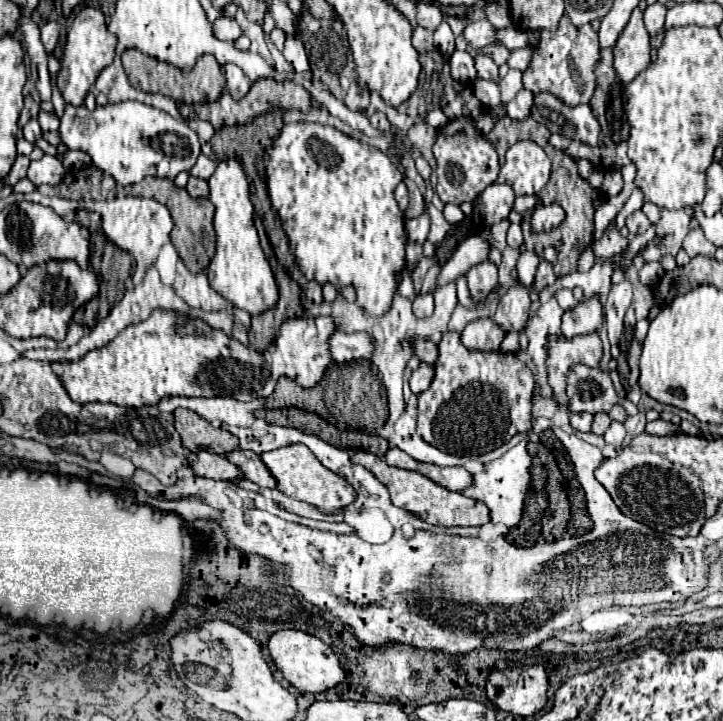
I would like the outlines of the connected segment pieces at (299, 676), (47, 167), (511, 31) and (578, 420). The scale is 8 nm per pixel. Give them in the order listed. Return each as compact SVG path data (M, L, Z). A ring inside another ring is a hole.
M282 629L282 631L276 631L270 635L266 647L268 647L268 653L270 653L274 665L282 673L282 677L298 691L320 693L330 687L336 687L338 683L342 683L346 679L346 673L340 667L340 661L334 655L334 651L314 635L308 635L298 629Z
M44 155L40 161L32 161L32 163L30 163L28 179L30 179L34 185L42 185L42 183L58 185L58 183L62 181L64 173L66 173L66 169L64 169L64 165L60 163L58 157Z
M510 25L506 29L496 29L496 35L494 37L496 37L498 43L506 45L508 51L516 51L516 49L522 49L522 47L530 47L526 31L518 29L514 25Z
M572 413L570 415L570 425L578 431L590 431L592 425L592 415L590 413Z

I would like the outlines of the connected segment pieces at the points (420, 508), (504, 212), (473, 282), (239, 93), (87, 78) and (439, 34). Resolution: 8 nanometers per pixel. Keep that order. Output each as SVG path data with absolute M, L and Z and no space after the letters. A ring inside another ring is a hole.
M356 451L352 455L352 463L358 463L366 469L370 469L390 491L392 503L396 507L404 507L406 511L422 517L422 521L432 523L432 525L444 525L444 527L456 527L456 525L484 525L490 521L490 509L486 509L486 505L482 501L464 497L462 493L456 491L448 491L442 485L436 485L434 481L430 481L428 477L424 477L418 471L406 471L406 469L398 469L398 467L390 467L386 465L384 459L368 453L368 451Z
M492 183L482 191L482 195L478 197L478 209L484 217L486 227L492 227L508 217L514 205L514 197L516 195L510 185Z
M490 261L478 263L466 273L466 279L468 279L472 299L476 303L482 303L498 283L498 267Z
M232 63L224 65L226 71L226 89L234 99L242 99L248 93L248 77L244 75L244 71Z
M84 7L76 15L76 19L68 31L68 41L66 41L66 49L64 49L64 57L62 57L62 71L60 71L60 75L52 79L52 82L58 85L58 89L62 91L62 97L66 103L70 103L74 107L80 107L84 103L84 97L88 95L90 87L94 85L98 73L112 63L116 43L118 43L116 35L112 35L106 29L106 17L100 9Z
M442 21L440 27L434 31L434 45L440 49L440 53L444 57L450 57L450 53L454 53L454 33L450 31L448 23Z

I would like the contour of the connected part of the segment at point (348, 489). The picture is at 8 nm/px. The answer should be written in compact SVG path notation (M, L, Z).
M288 445L288 447L276 449L276 451L262 453L260 457L262 457L264 465L276 477L278 489L282 493L286 493L288 497L294 497L298 501L306 501L306 503L314 505L322 513L338 513L340 509L344 509L344 507L348 507L350 503L356 501L354 487L344 477L326 469L306 445Z

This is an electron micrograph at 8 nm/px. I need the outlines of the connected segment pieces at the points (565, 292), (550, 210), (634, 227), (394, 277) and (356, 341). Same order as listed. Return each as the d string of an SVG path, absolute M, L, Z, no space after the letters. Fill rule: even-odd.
M558 289L558 291L554 293L554 297L556 297L558 305L560 305L564 311L566 311L566 309L572 309L574 305L578 305L578 301L574 299L574 295L572 295L570 289Z
M558 203L552 205L542 205L532 213L532 231L540 233L540 231L552 231L556 229L562 221L564 221L566 213Z
M634 211L628 219L626 219L626 227L630 229L630 235L638 235L644 233L646 229L650 229L650 221L642 211Z
M290 123L284 124L280 134L274 138L273 144L270 149L265 151L264 164L266 167L266 175L268 175L268 193L272 199L272 205L278 209L278 215L282 219L282 227L290 239L290 249L296 255L296 263L300 267L300 271L308 277L318 281L320 285L324 283L332 283L336 289L342 289L346 285L352 285L356 289L356 303L372 313L372 315L382 315L390 309L392 305L392 297L396 293L398 281L400 281L400 271L404 269L404 247L406 247L406 231L404 231L404 213L400 211L396 199L394 199L394 189L396 185L404 179L404 175L400 173L400 169L390 161L388 155L384 155L380 149L346 137L344 133L336 131L334 127L324 127L318 123Z
M334 333L330 337L330 351L332 359L336 363L346 363L346 361L370 361L370 353L374 353L374 343L366 333Z

